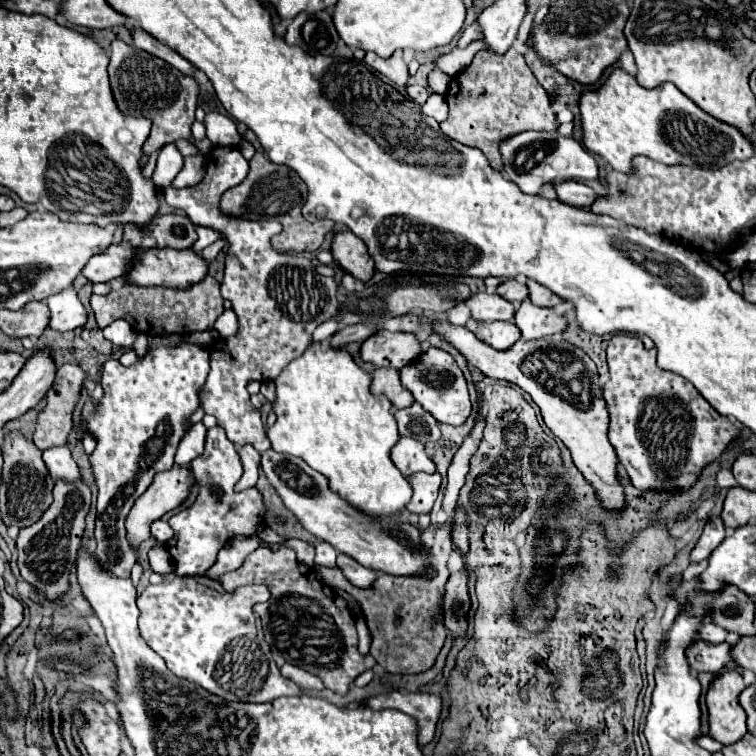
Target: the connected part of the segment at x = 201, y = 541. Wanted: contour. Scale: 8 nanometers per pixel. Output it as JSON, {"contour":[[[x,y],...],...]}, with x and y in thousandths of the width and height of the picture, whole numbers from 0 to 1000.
{"contour":[[[294,565],[275,567],[272,594],[251,612],[251,618],[259,639],[265,642],[265,655],[251,673],[233,679],[222,689],[230,700],[230,710],[220,718],[220,726],[233,745],[235,761],[270,761],[286,745],[288,729],[310,708],[333,708],[341,702],[349,689],[352,671],[347,655],[336,644],[310,652],[310,642],[320,631],[320,610]]]}

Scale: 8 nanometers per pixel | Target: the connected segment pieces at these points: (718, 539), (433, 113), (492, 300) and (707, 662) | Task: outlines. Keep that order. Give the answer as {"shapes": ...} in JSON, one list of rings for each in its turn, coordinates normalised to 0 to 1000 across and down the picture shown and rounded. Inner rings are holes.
{"shapes":[[[[942,684],[942,687],[937,689],[937,694],[931,697],[931,705],[929,705],[929,710],[923,713],[921,724],[915,726],[913,739],[921,742],[921,745],[937,739],[939,731],[947,726],[947,721],[952,721],[952,718],[958,716],[958,710],[960,710],[958,702],[960,702],[960,697],[958,697],[955,687],[952,687],[952,684]]],[[[571,123],[566,128],[566,134],[558,139],[558,147],[566,155],[574,155],[579,163],[585,163],[585,160],[593,157],[593,139],[590,139],[587,128],[585,126],[577,126],[577,123]]],[[[632,388],[624,390],[616,403],[624,411],[624,422],[630,425],[680,425],[683,406],[661,390]]],[[[923,845],[915,856],[913,856],[913,864],[907,864],[910,874],[913,874],[913,882],[918,888],[939,888],[939,890],[947,890],[952,888],[963,874],[968,874],[968,866],[966,866],[966,853],[963,851],[952,851],[952,853],[944,853],[944,851],[937,851],[937,848],[929,848]]]]}

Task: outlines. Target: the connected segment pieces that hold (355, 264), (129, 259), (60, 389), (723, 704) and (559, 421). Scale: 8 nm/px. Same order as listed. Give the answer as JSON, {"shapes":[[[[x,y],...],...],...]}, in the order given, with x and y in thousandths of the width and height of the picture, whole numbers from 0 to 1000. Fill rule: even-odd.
{"shapes":[[[[444,308],[437,335],[442,337],[442,345],[474,372],[484,374],[495,364],[495,345],[489,345],[484,324],[474,313],[468,313],[468,308]]],[[[148,321],[143,332],[119,340],[108,364],[122,374],[146,374],[148,369],[164,366],[180,348],[183,337],[177,329],[167,329],[161,321]]],[[[82,483],[74,491],[71,509],[61,520],[61,538],[50,552],[45,586],[56,594],[71,589],[87,589],[87,578],[95,567],[95,546],[111,512],[114,493],[106,483]]],[[[958,888],[937,911],[934,933],[939,972],[958,985],[974,983],[989,970],[987,943],[976,927],[976,919],[984,911],[987,906],[976,888]]],[[[579,425],[574,438],[582,440],[585,448],[598,454],[622,483],[632,485],[643,499],[664,501],[690,512],[701,520],[704,530],[714,538],[717,554],[722,565],[754,594],[757,610],[772,634],[786,644],[788,660],[804,676],[820,676],[828,671],[825,644],[817,636],[817,604],[812,591],[807,589],[804,573],[804,541],[796,522],[796,512],[791,507],[791,493],[786,478],[767,462],[751,451],[730,454],[725,448],[706,451],[683,451],[672,464],[656,464],[648,456],[630,448],[616,433],[603,433],[593,425]],[[698,472],[698,496],[690,493],[690,478]]]]}

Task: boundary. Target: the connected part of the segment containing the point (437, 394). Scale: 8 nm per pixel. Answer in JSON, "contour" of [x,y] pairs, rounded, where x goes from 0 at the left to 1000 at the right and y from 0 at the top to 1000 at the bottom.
{"contour":[[[569,459],[558,472],[553,472],[553,478],[548,478],[548,483],[537,483],[537,488],[529,491],[529,499],[532,499],[532,509],[537,509],[537,515],[545,517],[548,528],[582,560],[611,562],[619,554],[624,536],[619,528],[616,501],[595,467]]]}

